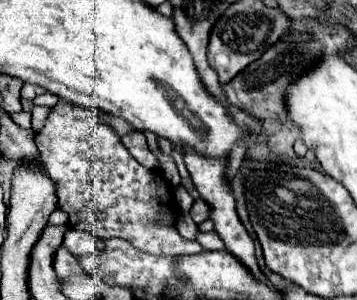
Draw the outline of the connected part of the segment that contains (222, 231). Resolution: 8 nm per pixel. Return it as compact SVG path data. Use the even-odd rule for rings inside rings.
M184 151L184 161L186 161L186 167L188 167L190 175L192 175L192 181L194 181L196 189L200 191L202 199L210 205L210 219L214 221L216 233L222 237L226 249L228 249L234 257L238 257L258 279L270 283L270 281L262 275L262 271L258 269L258 263L256 263L256 257L254 257L254 243L252 243L250 235L246 233L244 225L240 223L240 219L238 219L238 215L236 215L236 203L234 203L230 185L224 181L224 169L226 169L226 165L224 165L224 163L218 163L218 161L208 163L206 159L202 159L200 155L196 155L196 153L192 153L192 151Z

